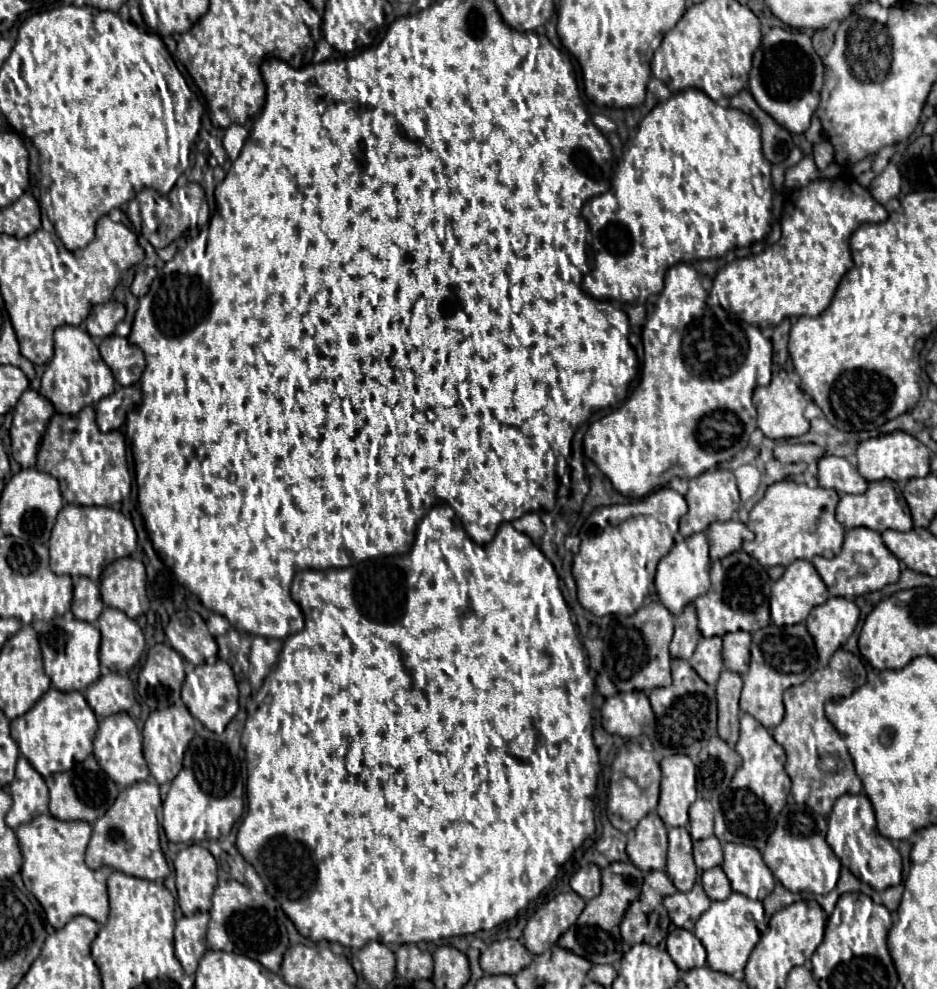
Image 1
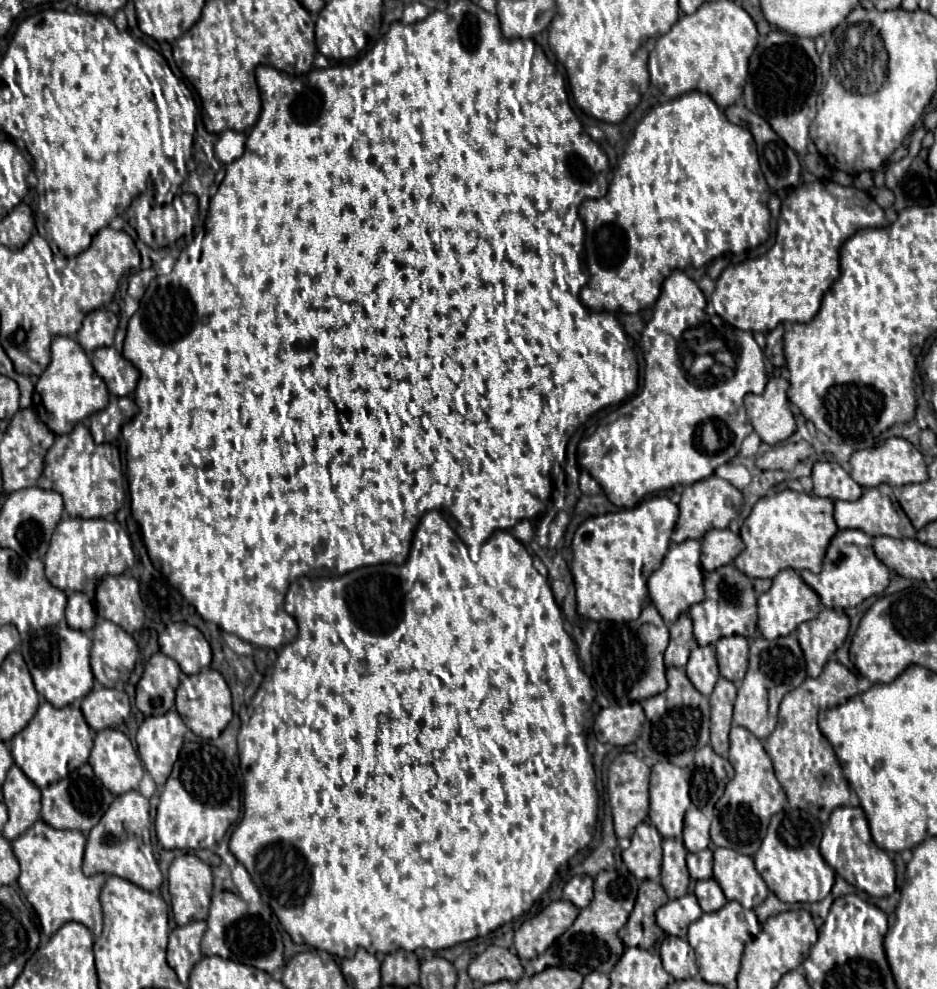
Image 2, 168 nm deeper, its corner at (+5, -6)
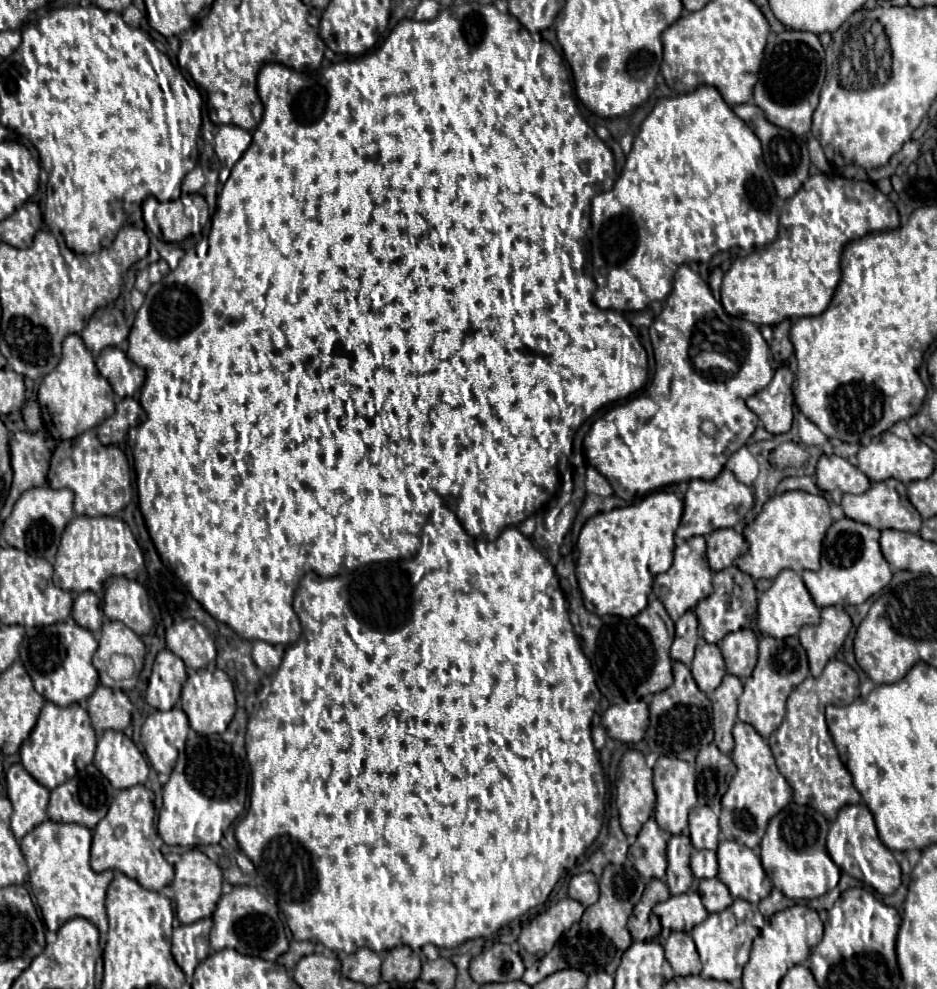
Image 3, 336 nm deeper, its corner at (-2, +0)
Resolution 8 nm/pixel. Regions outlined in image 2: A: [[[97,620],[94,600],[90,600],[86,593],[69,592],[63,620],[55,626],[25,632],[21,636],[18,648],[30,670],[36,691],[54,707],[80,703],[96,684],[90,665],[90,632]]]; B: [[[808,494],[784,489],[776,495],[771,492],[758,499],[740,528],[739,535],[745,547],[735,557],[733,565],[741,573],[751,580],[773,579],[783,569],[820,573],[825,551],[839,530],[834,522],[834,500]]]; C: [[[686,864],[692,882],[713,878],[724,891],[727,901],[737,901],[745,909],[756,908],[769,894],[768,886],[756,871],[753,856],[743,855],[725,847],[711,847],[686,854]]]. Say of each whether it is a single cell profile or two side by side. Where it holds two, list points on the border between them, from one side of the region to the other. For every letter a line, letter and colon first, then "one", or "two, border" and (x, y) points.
A: two, border (65, 619), (73, 628), (89, 633)
B: one
C: two, border (713, 849), (712, 863), (713, 877)

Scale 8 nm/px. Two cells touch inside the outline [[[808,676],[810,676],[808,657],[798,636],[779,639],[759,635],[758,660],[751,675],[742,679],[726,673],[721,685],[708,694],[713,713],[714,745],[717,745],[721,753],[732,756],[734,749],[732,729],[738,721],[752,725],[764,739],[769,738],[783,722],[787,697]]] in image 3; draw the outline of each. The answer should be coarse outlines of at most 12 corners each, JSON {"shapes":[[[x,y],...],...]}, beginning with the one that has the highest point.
{"shapes":[[[759,635],[743,679],[738,721],[764,739],[783,722],[787,697],[808,676],[798,636]],[[726,673],[708,694],[714,745],[725,755],[734,749],[743,679]]]}

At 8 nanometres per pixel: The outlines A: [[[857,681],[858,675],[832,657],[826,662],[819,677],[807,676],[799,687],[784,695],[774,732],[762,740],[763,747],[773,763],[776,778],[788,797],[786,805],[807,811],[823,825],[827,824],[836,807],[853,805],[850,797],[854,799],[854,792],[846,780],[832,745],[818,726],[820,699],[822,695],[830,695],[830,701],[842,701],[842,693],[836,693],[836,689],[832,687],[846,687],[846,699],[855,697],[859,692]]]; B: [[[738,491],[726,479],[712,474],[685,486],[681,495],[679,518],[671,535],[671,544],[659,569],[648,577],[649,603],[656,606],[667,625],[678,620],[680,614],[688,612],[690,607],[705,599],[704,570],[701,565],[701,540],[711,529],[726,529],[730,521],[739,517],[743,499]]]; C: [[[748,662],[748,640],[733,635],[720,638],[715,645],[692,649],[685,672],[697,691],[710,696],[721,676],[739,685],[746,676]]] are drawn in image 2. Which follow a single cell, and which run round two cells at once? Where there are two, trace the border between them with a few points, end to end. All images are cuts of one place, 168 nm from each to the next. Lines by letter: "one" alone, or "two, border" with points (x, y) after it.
A: one
B: two, border (699, 541), (688, 538), (681, 542), (672, 543)
C: two, border (715, 645), (716, 664), (720, 676)

